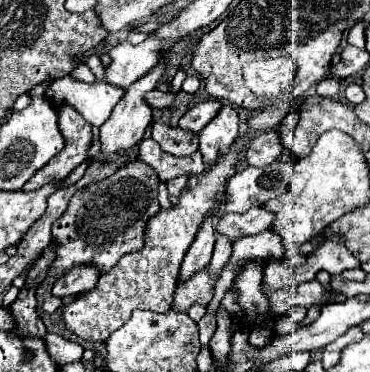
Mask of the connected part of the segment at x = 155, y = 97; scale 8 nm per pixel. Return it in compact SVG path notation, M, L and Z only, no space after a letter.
M150 90L150 92L144 94L144 100L152 108L166 108L166 106L170 106L176 100L176 94L172 94L172 92L160 92L160 90Z

